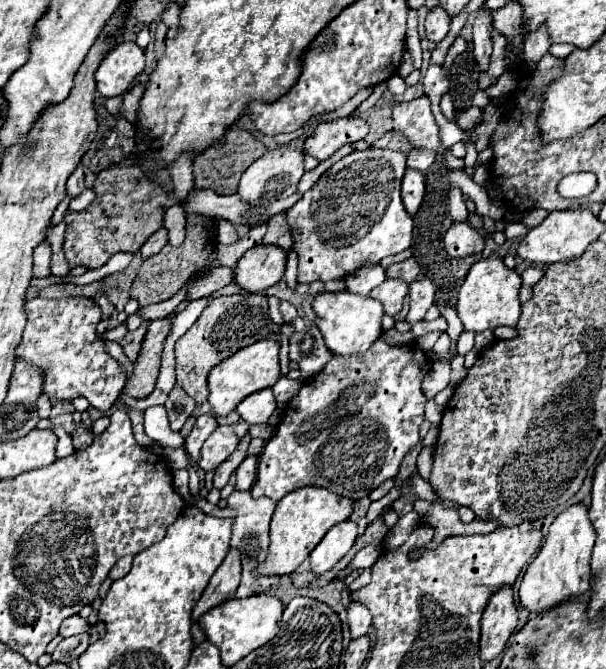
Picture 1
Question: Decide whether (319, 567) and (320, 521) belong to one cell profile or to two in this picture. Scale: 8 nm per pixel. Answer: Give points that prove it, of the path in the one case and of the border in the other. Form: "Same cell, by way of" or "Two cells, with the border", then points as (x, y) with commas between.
Two cells, with the border (308, 558), (309, 554), (315, 549), (315, 546), (321, 542), (323, 536), (335, 524), (350, 519)

